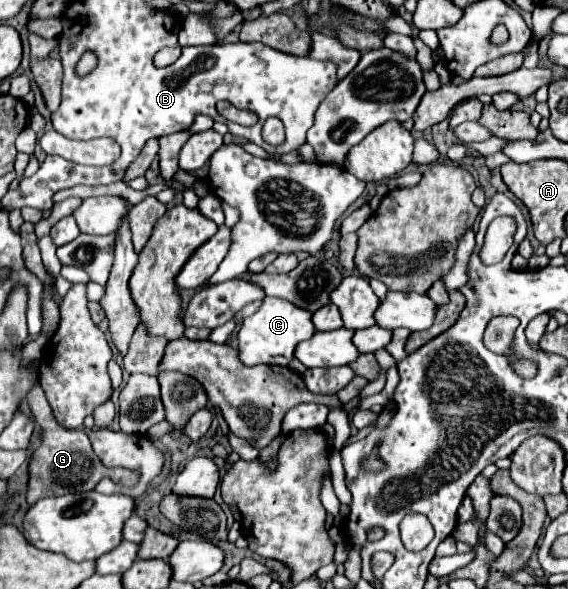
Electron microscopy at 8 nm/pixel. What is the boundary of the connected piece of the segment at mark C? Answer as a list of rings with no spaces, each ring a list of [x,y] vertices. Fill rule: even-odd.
[[[265,296],[261,308],[243,320],[241,330],[237,332],[239,342],[239,360],[243,364],[275,364],[275,366],[287,366],[293,358],[293,350],[299,342],[311,338],[315,332],[311,322],[311,312],[305,312],[287,300]]]

